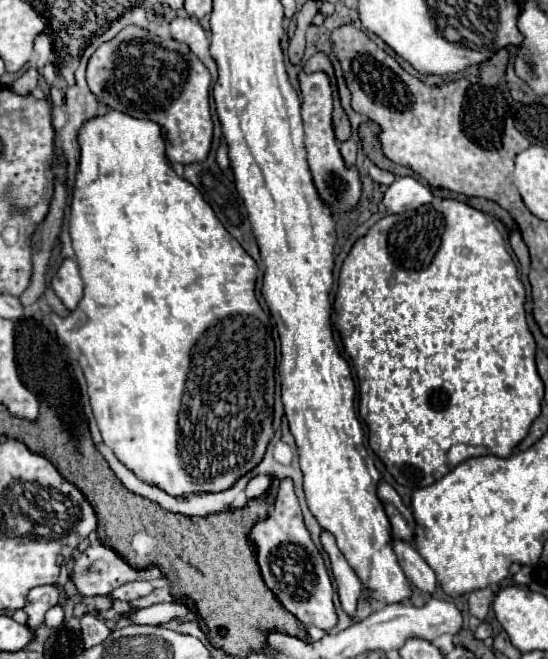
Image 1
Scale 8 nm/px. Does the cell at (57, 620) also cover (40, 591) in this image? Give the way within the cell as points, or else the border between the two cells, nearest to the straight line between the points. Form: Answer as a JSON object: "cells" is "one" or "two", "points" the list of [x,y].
{"cells":"two","points":[[44,624],[44,615],[47,613],[47,610],[57,605]]}

